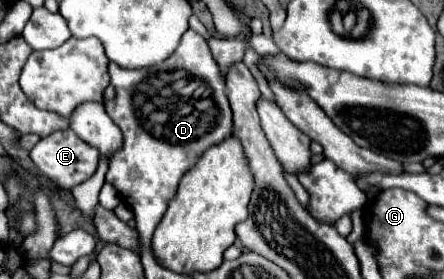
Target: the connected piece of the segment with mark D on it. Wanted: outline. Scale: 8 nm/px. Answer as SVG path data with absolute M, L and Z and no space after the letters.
M191 28L183 34L179 48L161 64L127 70L109 62L109 78L115 88L115 100L105 102L105 110L121 128L123 146L113 154L107 182L115 186L123 204L133 210L141 246L151 246L155 226L175 198L181 176L205 148L231 134L225 78L205 38Z

